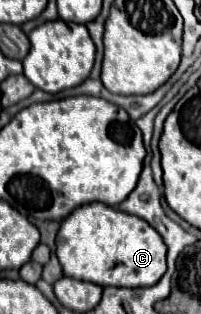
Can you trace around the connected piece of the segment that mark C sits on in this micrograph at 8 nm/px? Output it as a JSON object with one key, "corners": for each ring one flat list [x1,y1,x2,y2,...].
{"corners":[[103,203,75,209,63,219,57,233,57,257,67,277,89,281,101,287,149,287,165,273,167,247,151,225,135,215]]}

